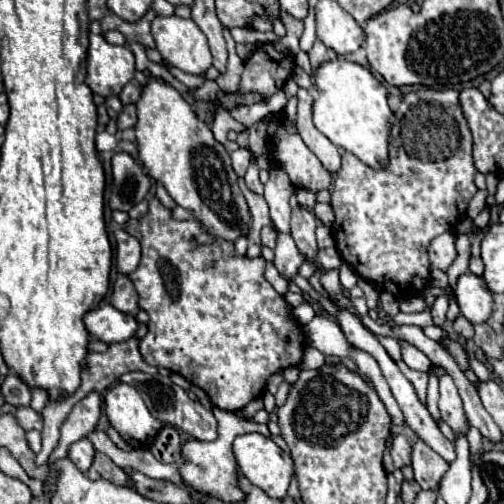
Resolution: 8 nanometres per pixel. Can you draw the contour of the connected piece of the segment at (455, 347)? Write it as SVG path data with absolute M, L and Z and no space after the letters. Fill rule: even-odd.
M450 341L450 343L448 343L448 353L458 361L458 365L460 365L460 369L462 369L462 371L464 371L464 369L468 369L468 355L466 355L466 351L462 349L462 345L460 345L460 343Z

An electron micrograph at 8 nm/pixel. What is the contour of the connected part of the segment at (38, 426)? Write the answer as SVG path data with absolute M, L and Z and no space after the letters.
M28 407L28 409L16 409L14 411L14 417L16 417L16 421L18 421L18 425L22 427L22 429L36 429L36 431L42 431L42 415L38 415L38 413L34 413L32 411L32 407Z

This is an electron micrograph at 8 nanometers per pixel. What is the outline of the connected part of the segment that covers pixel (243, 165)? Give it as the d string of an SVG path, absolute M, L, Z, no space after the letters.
M238 147L238 149L232 153L232 167L234 167L234 171L242 177L242 175L246 173L248 165L250 165L250 151L244 149L244 147Z

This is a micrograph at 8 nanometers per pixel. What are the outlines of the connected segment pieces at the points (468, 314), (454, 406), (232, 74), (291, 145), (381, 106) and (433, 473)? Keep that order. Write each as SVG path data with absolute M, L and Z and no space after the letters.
M464 273L456 281L456 303L460 313L470 323L484 323L492 313L492 293L488 291L482 277L474 273Z
M450 375L440 377L440 399L438 399L440 415L442 419L454 429L454 433L468 431L468 421L462 409L462 399L458 395L458 389L454 385L454 379Z
M224 29L224 39L226 39L226 45L228 45L228 67L226 67L226 73L216 79L216 83L224 93L238 93L240 91L240 79L242 79L244 63L236 55L236 43L234 43L232 35L228 33L228 29Z
M268 115L268 135L274 143L274 159L286 169L294 187L318 193L320 189L330 189L332 175L322 167L318 157L306 147L300 135L288 135L286 125L278 115Z
M346 59L324 61L316 71L314 83L318 87L318 97L314 99L312 115L318 131L334 145L354 153L362 163L376 169L386 165L386 139L392 119L392 111L386 103L386 87L366 67Z
M416 441L412 447L412 469L414 479L422 489L434 489L440 485L442 475L448 471L448 463L438 457L426 443Z

